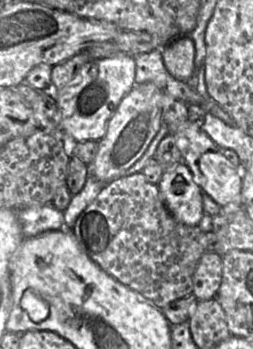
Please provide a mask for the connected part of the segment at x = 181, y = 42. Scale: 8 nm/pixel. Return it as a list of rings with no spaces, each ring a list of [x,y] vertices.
[[[189,36],[179,37],[162,49],[163,62],[177,80],[188,81],[195,72],[195,45]]]

